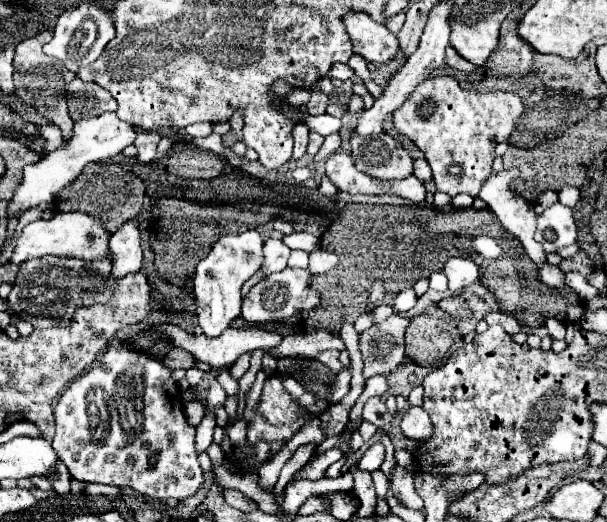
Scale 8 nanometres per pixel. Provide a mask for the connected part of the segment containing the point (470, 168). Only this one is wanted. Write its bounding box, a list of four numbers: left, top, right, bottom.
[394,76,524,198]

